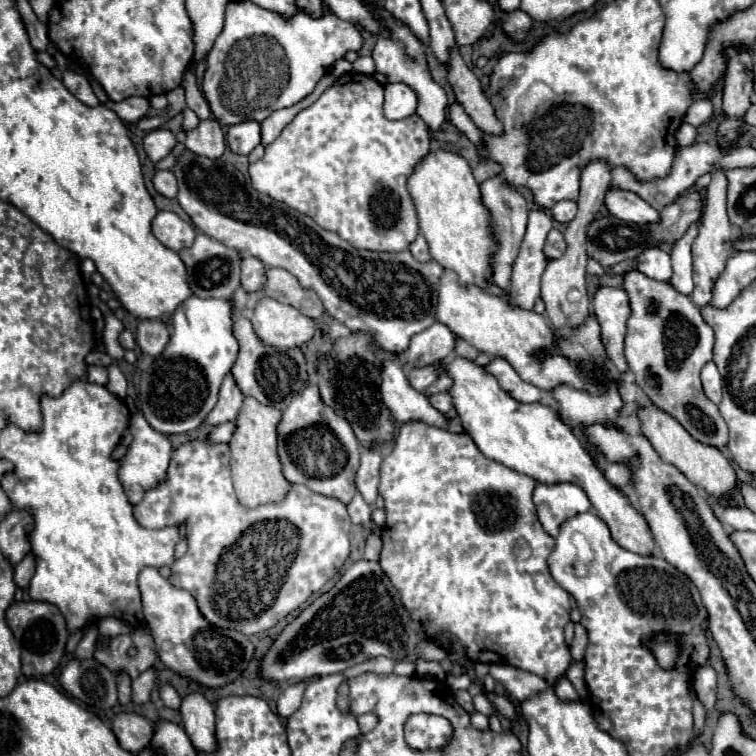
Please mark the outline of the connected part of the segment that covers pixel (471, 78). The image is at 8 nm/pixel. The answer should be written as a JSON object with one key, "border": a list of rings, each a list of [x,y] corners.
{"border":[[[451,52],[451,60],[447,64],[447,80],[453,86],[455,98],[465,106],[467,114],[473,122],[491,136],[503,134],[503,124],[495,114],[491,100],[485,96],[479,78],[465,66],[463,58],[457,52]]]}

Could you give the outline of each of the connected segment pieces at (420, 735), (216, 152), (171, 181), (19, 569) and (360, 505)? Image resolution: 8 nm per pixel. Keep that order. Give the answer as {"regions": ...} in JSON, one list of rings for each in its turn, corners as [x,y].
{"regions":[[[[413,714],[405,724],[405,740],[415,750],[441,748],[451,738],[451,724],[433,714]]],[[[214,118],[200,121],[195,130],[187,132],[185,146],[189,152],[199,154],[199,156],[207,156],[211,160],[221,158],[227,148],[225,134],[223,134],[219,122]]],[[[157,170],[155,172],[155,188],[157,188],[157,192],[161,192],[167,198],[175,198],[177,190],[179,190],[175,174],[169,170]]],[[[29,552],[29,554],[15,566],[15,584],[21,586],[21,588],[27,588],[33,574],[35,574],[35,556]]],[[[355,494],[355,498],[347,506],[347,510],[349,510],[353,524],[361,524],[361,526],[369,528],[371,532],[381,532],[381,528],[371,520],[371,506],[361,498],[361,494]]]]}

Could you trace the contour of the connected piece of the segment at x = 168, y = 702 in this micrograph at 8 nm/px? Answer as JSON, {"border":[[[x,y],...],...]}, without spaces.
{"border":[[[163,684],[163,686],[159,688],[159,696],[161,696],[161,700],[165,702],[165,706],[169,706],[169,708],[179,708],[179,704],[181,704],[177,692],[175,692],[173,686],[169,686],[169,684]]]}

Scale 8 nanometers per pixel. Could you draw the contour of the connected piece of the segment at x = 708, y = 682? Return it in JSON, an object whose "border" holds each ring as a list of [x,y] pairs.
{"border":[[[711,664],[699,668],[693,674],[693,686],[695,686],[697,698],[701,700],[705,710],[711,712],[715,708],[715,700],[717,700],[717,676],[715,676],[715,670],[711,668]]]}

